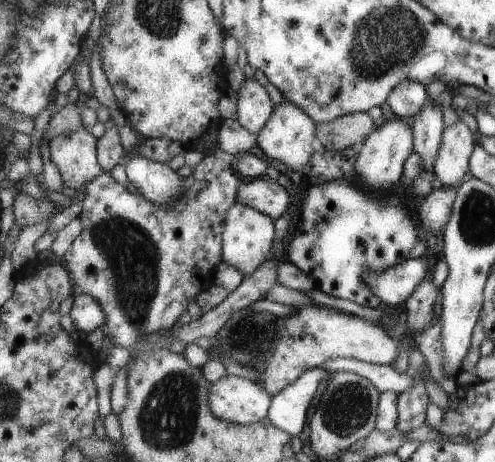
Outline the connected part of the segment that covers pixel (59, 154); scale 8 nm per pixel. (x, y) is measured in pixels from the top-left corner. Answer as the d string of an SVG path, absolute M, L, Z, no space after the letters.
M87 127L71 134L59 134L49 145L51 159L61 171L62 179L75 191L84 190L105 172L98 160L98 139Z

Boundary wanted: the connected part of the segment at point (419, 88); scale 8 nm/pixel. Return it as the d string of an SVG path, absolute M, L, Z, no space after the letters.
M405 80L395 88L388 105L400 118L415 118L422 112L428 101L429 94L423 84L413 80Z

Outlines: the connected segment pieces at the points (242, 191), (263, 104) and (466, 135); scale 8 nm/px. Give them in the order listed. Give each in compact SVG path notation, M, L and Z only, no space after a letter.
M255 178L241 184L236 200L277 220L288 212L289 204L292 203L291 196L291 191L276 181Z
M253 78L243 79L236 87L239 93L238 121L247 130L259 135L269 118L273 116L276 104L273 104L265 86L261 86Z
M458 120L446 129L442 148L437 158L436 176L445 187L459 188L470 171L470 159L477 142L469 126Z

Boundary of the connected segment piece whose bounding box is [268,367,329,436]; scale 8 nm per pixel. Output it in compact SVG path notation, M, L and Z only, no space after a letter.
M320 367L306 371L283 392L273 397L268 414L269 420L277 428L289 432L291 436L301 434L309 416L309 406L313 398L321 393L328 377L329 373Z

